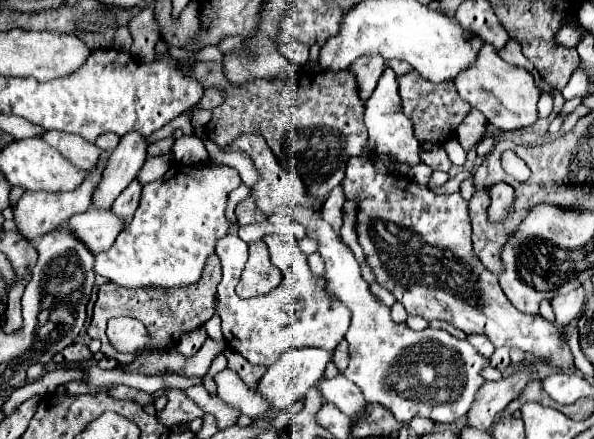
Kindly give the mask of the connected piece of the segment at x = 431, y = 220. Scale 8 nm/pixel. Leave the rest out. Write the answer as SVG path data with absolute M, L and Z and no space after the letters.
M365 147L361 155L347 161L341 187L345 201L355 201L357 213L353 229L359 245L365 251L367 265L375 273L377 283L389 289L395 299L405 305L409 315L441 319L469 335L487 335L495 347L519 347L523 353L531 353L531 357L537 361L547 361L555 367L573 367L573 355L563 341L563 329L553 327L541 315L521 315L521 311L517 311L501 291L497 277L491 271L485 271L483 263L473 253L467 201L461 197L461 193L437 195L407 175L401 179L399 173L381 173L375 169L375 151L369 147Z

